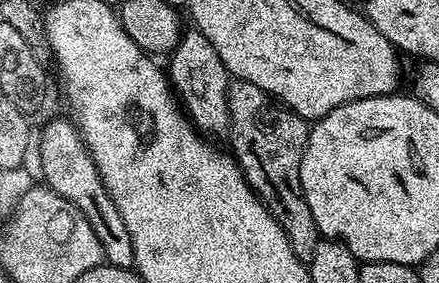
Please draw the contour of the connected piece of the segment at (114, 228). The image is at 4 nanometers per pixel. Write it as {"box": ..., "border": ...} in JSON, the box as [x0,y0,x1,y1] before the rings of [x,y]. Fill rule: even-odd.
{"box":[34,116,135,267],"border":[[[64,116],[50,119],[38,130],[34,154],[35,157],[36,154],[40,157],[43,185],[58,196],[70,200],[70,204],[74,204],[74,208],[78,208],[78,212],[90,220],[90,228],[94,228],[94,236],[98,236],[98,244],[102,244],[104,262],[109,266],[135,267],[134,244],[130,244],[130,232],[126,232],[126,224],[122,221],[122,216],[118,216],[118,208],[114,208],[114,200],[110,200],[106,184],[102,184],[102,176],[76,125]]]}

